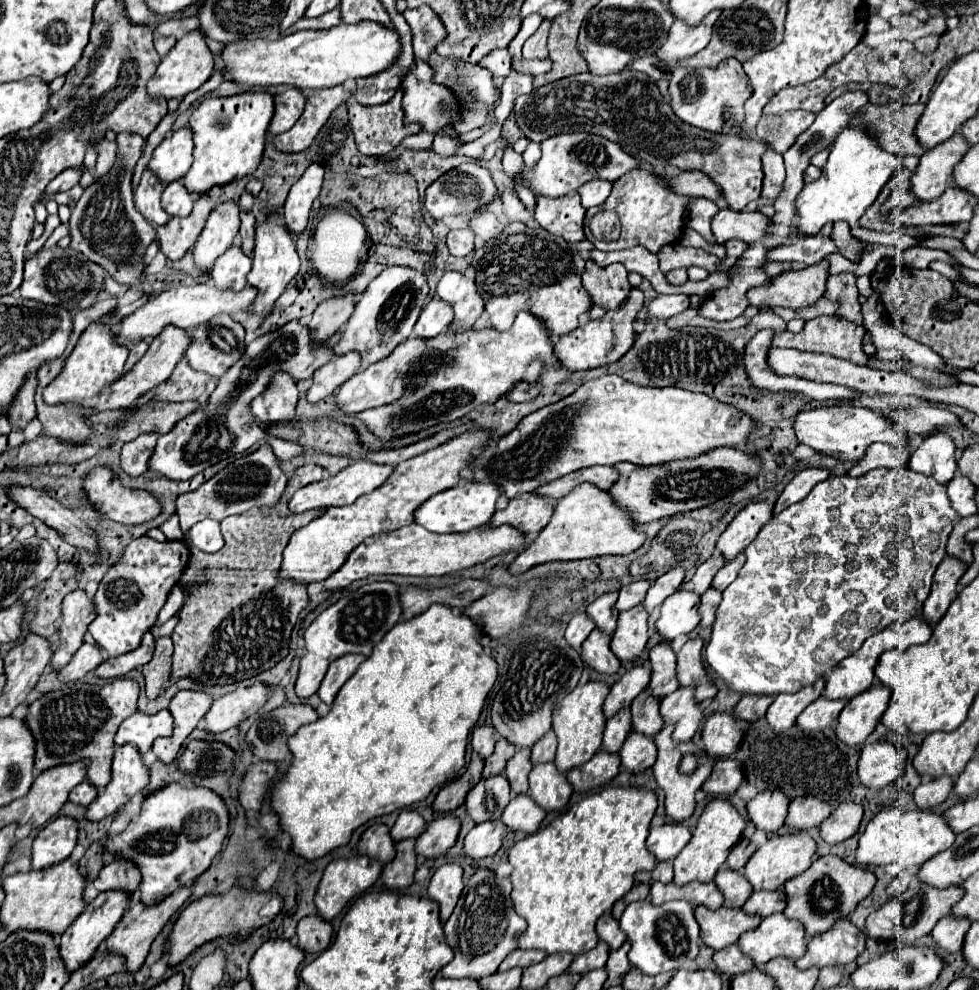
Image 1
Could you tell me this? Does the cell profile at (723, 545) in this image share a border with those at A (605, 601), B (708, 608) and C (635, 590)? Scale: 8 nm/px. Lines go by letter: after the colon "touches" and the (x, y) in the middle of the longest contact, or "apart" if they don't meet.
A: apart
B: apart
C: apart

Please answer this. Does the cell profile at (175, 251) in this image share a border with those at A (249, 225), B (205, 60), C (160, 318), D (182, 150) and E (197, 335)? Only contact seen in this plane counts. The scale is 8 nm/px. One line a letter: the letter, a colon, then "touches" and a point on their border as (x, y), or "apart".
A: apart
B: apart
C: apart
D: apart
E: apart

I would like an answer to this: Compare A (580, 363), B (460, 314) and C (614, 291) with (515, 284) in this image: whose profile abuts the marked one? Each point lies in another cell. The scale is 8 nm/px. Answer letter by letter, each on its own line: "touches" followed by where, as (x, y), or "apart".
A: touches (570, 330)
B: touches (478, 292)
C: touches (582, 282)

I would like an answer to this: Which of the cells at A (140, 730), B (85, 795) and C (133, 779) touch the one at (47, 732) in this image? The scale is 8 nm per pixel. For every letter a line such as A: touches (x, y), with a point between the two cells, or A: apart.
A: touches (118, 727)
B: touches (91, 784)
C: touches (110, 770)

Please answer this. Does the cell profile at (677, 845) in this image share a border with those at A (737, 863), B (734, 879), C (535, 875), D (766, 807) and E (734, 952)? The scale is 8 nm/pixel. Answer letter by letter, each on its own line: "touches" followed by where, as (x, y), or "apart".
A: apart
B: apart
C: touches (648, 848)
D: apart
E: apart

